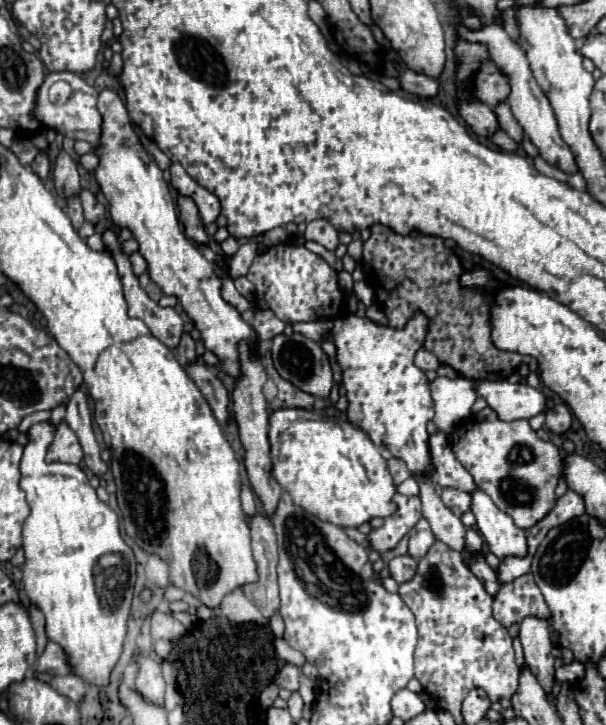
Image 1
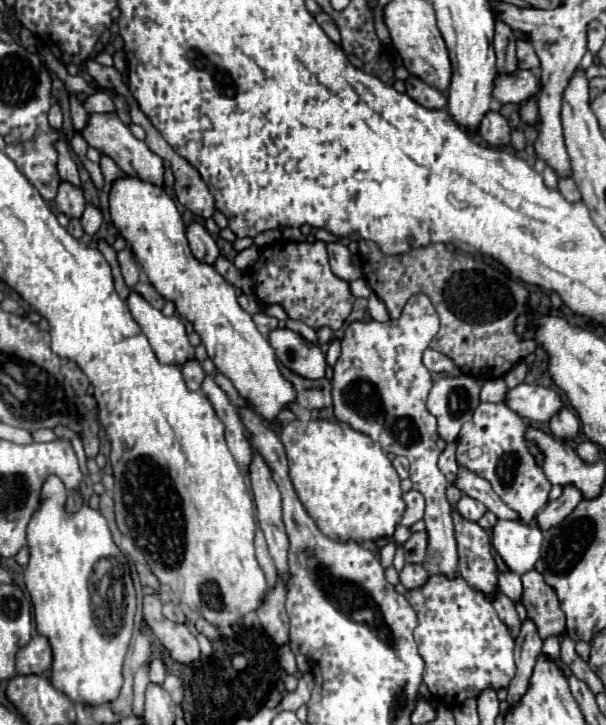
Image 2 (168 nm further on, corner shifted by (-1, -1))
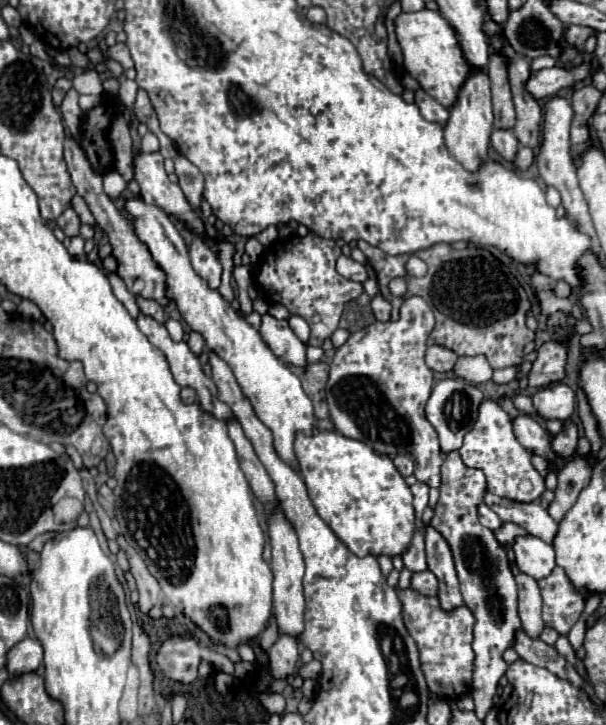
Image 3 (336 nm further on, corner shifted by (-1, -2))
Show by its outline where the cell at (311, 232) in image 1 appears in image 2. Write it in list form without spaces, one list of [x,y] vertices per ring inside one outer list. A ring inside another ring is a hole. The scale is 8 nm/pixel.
[[[329,242],[327,252],[329,252],[331,270],[335,276],[339,276],[345,282],[361,278],[361,270],[351,266],[351,252],[347,250],[347,246],[343,246],[341,242]]]

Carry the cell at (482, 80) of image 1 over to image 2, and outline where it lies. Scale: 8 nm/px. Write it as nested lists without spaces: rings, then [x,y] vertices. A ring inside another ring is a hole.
[[[517,68],[513,74],[497,74],[493,82],[493,98],[501,104],[525,102],[529,96],[535,96],[537,90],[535,76],[521,68]]]

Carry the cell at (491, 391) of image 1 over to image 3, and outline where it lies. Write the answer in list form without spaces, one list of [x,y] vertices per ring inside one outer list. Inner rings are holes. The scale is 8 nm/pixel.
[[[565,383],[549,385],[535,393],[533,403],[541,419],[567,421],[575,409],[575,391]]]

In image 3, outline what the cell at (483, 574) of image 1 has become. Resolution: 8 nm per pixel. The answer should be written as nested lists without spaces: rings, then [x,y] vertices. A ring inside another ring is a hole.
[[[519,631],[517,641],[515,641],[515,651],[527,663],[545,667],[551,673],[555,673],[557,677],[567,679],[575,687],[581,687],[583,685],[583,679],[579,677],[579,673],[575,671],[575,667],[571,663],[567,663],[567,659],[563,655],[559,655],[555,647],[543,643],[541,639],[531,639],[529,635],[525,635],[525,633]]]

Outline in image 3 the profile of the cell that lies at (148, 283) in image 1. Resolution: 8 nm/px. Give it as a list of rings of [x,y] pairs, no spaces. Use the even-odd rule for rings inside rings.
[[[137,297],[137,305],[139,305],[139,309],[141,309],[143,315],[149,315],[149,317],[157,319],[159,323],[165,323],[165,311],[163,311],[163,307],[159,303],[143,299],[143,297]]]

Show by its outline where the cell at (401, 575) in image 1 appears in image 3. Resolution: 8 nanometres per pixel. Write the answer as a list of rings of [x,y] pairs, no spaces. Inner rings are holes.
[[[431,571],[415,573],[413,579],[411,579],[411,587],[415,591],[419,591],[421,595],[427,595],[427,597],[435,597],[437,595],[437,585],[439,585],[439,581]]]

